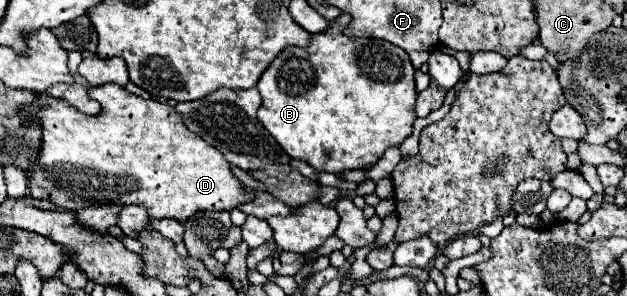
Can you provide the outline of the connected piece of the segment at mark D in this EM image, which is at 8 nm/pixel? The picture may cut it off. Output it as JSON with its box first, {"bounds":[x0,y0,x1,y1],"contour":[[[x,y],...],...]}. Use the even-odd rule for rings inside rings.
{"bounds":[26,85,254,223],"contour":[[[100,85],[90,89],[90,97],[102,105],[98,117],[88,117],[74,109],[70,103],[38,95],[38,99],[26,107],[32,115],[40,117],[44,129],[44,147],[34,171],[30,173],[30,193],[36,199],[48,199],[66,211],[78,211],[94,203],[116,205],[144,205],[154,219],[176,219],[186,223],[200,211],[230,211],[254,199],[254,193],[244,189],[244,183],[234,177],[230,163],[224,155],[208,145],[200,135],[194,135],[168,103],[156,99],[142,99],[128,93],[120,85]]]}

